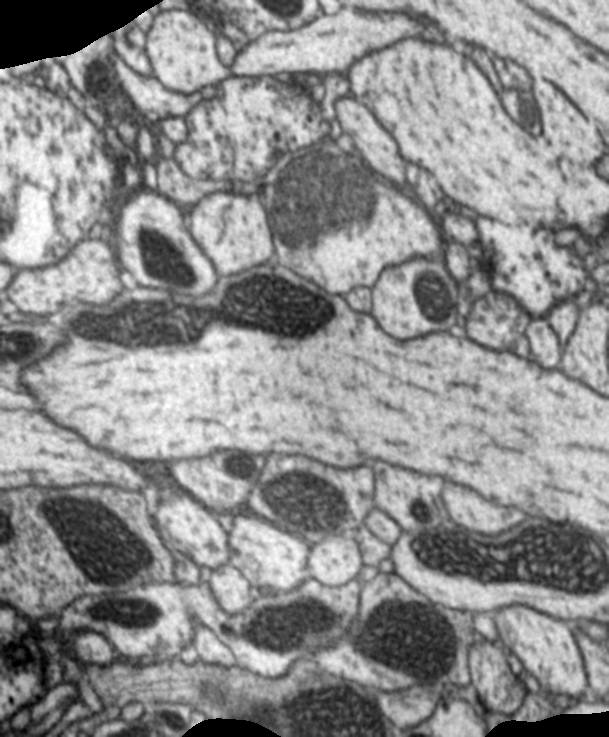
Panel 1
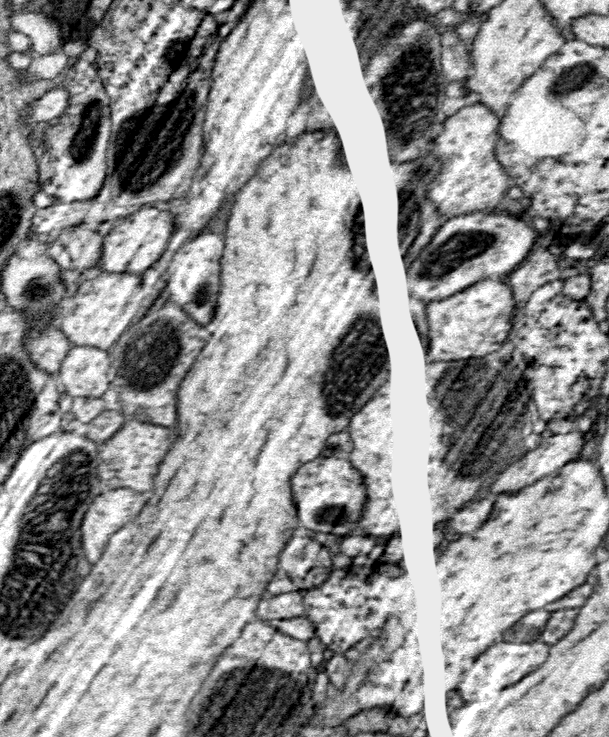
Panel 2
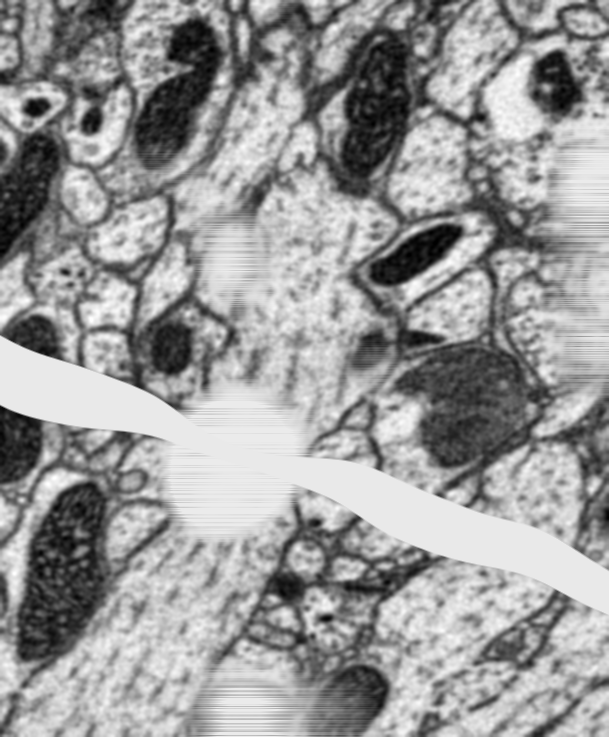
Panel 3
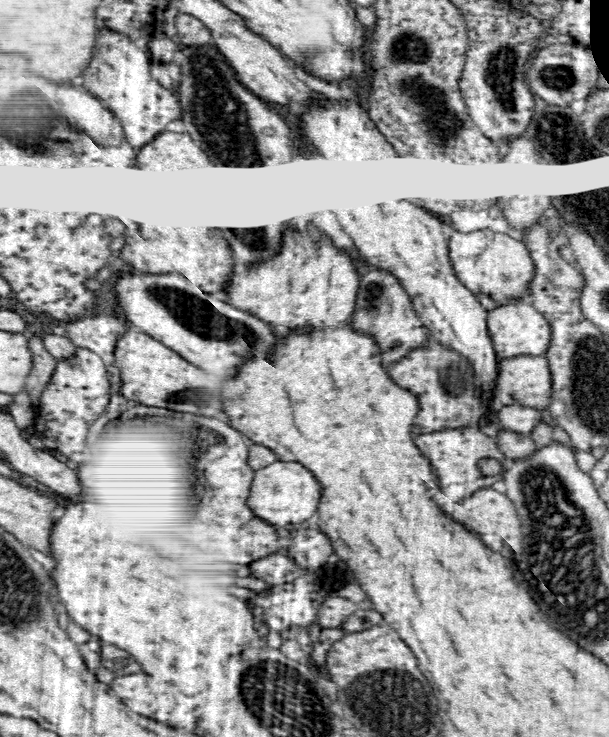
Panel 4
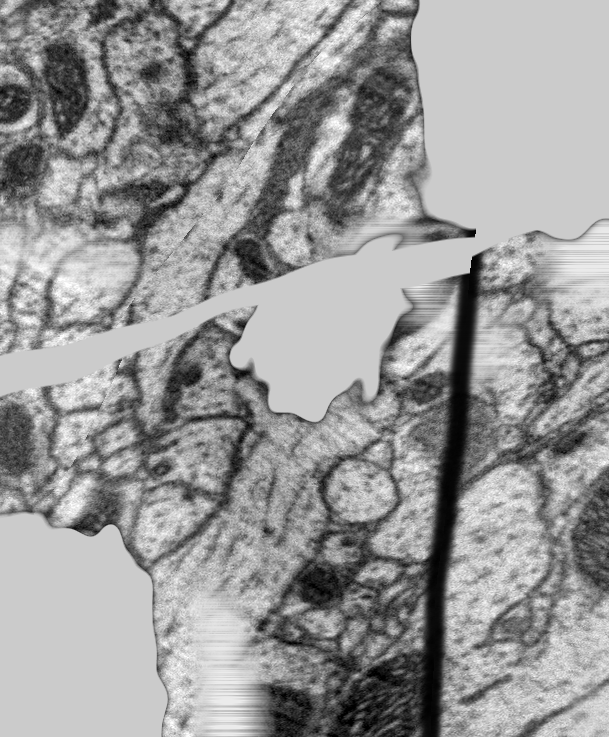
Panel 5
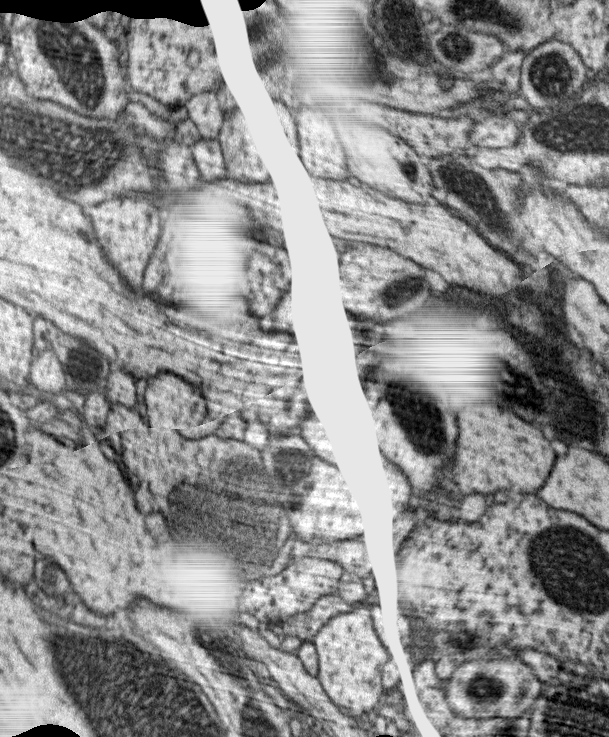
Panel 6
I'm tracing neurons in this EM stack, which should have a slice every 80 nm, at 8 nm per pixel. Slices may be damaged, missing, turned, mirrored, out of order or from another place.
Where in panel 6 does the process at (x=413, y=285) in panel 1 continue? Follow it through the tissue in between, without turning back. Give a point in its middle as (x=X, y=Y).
(x=173, y=412)

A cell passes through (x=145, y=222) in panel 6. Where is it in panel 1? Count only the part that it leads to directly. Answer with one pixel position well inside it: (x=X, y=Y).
(x=468, y=509)

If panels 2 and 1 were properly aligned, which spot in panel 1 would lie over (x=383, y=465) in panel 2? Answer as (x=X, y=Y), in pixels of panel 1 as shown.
(x=371, y=258)

